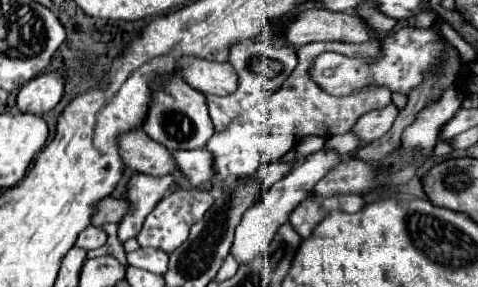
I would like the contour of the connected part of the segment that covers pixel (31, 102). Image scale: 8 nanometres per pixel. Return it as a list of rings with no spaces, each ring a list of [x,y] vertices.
[[[44,72],[20,88],[16,104],[22,112],[44,114],[52,110],[64,96],[64,76],[58,72]]]

